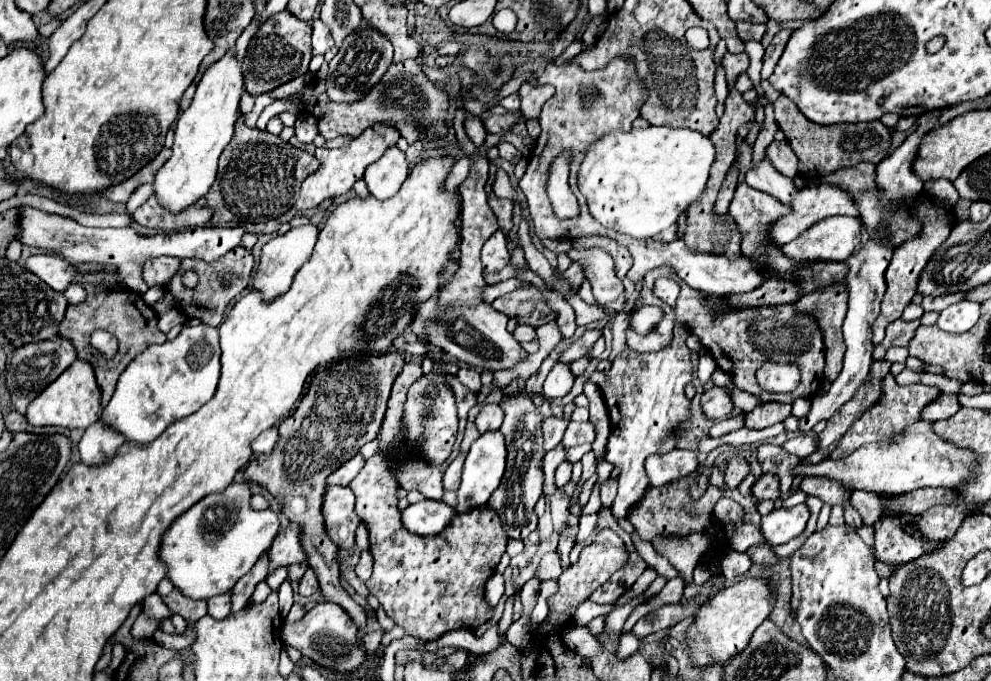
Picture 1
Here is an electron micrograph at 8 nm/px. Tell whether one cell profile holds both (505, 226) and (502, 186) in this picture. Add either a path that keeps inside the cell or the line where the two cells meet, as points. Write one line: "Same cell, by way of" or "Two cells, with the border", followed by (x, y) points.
Two cells, with the border (495, 195), (500, 199), (510, 199), (510, 201), (513, 201), (516, 205)

